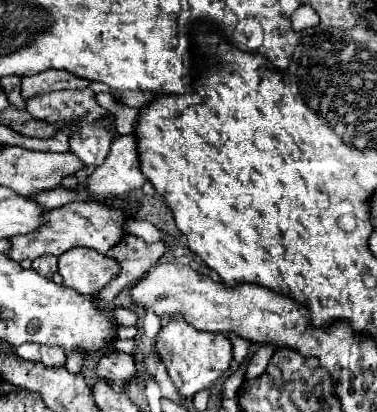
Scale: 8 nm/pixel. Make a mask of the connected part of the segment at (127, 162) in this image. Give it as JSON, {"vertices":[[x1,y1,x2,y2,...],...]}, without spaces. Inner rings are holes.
{"vertices":[[134,134,130,136,118,136,110,148,108,158,104,160,102,166,94,168,94,172,90,172,86,182,78,182,78,186,74,190,68,190,64,186,56,186,52,190,42,190,36,192,32,196,28,196,30,200,34,200,40,208,46,210,54,210,54,208,62,208,70,202,104,202,108,196,120,196,124,192,130,192,134,188,142,188,142,184,146,182,146,176,140,174,140,162,138,162,138,152,136,152,136,138]]}

